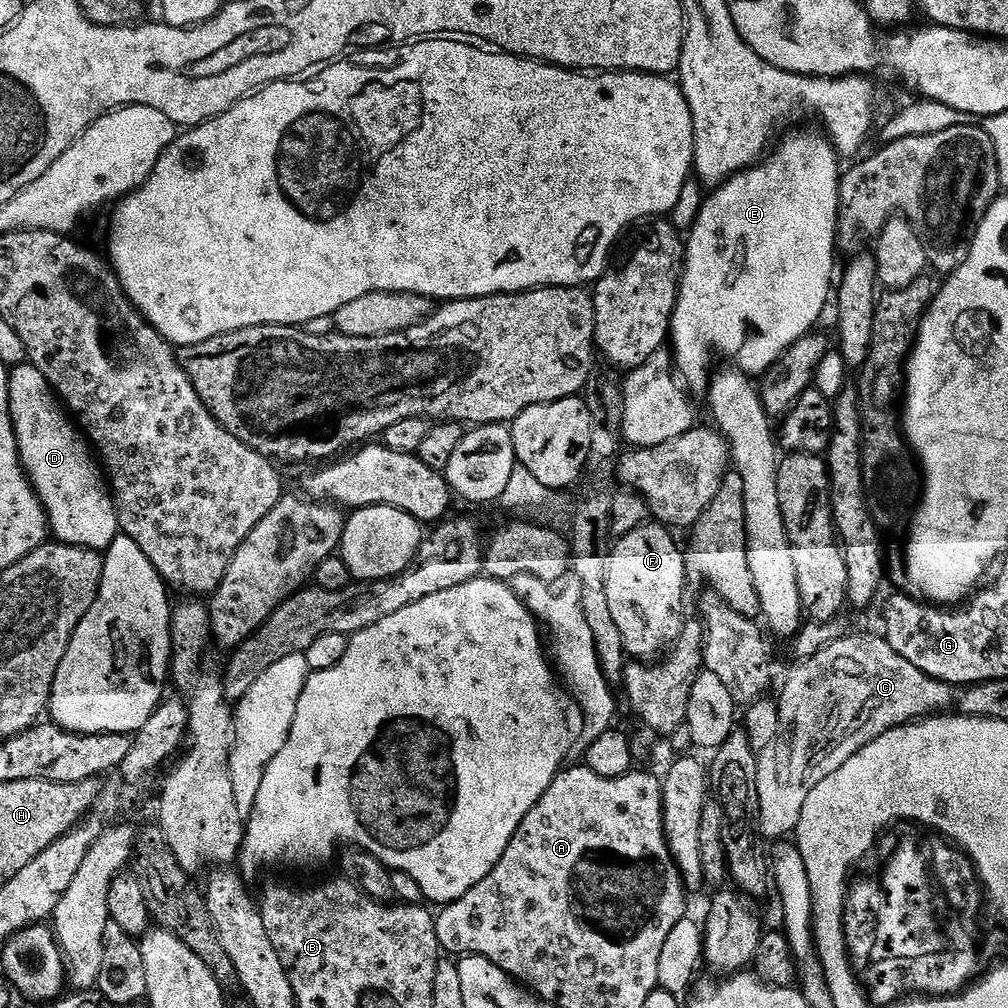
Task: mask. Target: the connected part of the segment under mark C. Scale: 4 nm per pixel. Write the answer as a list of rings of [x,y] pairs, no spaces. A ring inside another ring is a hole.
[[[845,634],[830,646],[818,650],[818,654],[814,654],[810,659],[801,660],[793,663],[793,665],[793,668],[788,672],[788,677],[784,680],[784,689],[781,690],[780,696],[778,695],[778,703],[780,705],[778,734],[774,738],[774,742],[770,742],[770,746],[766,746],[766,750],[762,750],[758,754],[756,761],[758,766],[760,835],[768,842],[783,841],[795,833],[798,826],[798,818],[802,814],[802,806],[806,802],[808,795],[810,795],[810,790],[814,790],[814,786],[818,786],[818,782],[822,782],[822,778],[830,778],[830,774],[834,774],[834,770],[838,770],[838,766],[842,766],[842,762],[846,762],[846,758],[854,758],[854,754],[858,754],[858,750],[862,750],[862,746],[874,742],[874,738],[886,734],[892,728],[900,728],[903,724],[911,724],[921,718],[928,718],[933,714],[943,713],[945,710],[951,709],[948,707],[951,704],[953,707],[954,704],[953,685],[942,682],[938,678],[930,678],[926,674],[922,674],[922,670],[918,670],[918,666],[913,666],[910,662],[906,662],[906,658],[902,658],[902,654],[898,654],[884,639],[883,635],[880,634],[876,634],[876,636],[851,636],[851,634]]]

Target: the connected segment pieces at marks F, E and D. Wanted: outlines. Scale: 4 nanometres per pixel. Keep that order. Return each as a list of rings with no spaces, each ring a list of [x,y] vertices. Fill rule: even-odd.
[[[649,522],[638,530],[619,537],[613,543],[606,578],[606,599],[610,602],[611,612],[614,613],[614,622],[618,622],[618,631],[622,634],[622,646],[629,657],[656,655],[659,657],[665,650],[671,649],[684,629],[686,623],[686,615],[684,616],[686,556],[682,548],[676,545],[676,540],[672,536],[675,535],[663,524]]]
[[[804,128],[801,132],[792,132],[780,145],[778,144],[771,149],[767,158],[761,159],[751,167],[737,172],[719,187],[713,187],[708,192],[709,196],[705,198],[700,213],[696,216],[696,225],[693,226],[692,233],[687,233],[684,245],[684,273],[680,279],[680,293],[676,299],[676,309],[672,315],[670,348],[674,353],[675,371],[679,373],[683,383],[693,393],[703,393],[710,383],[710,373],[713,371],[712,351],[729,356],[733,360],[729,361],[749,377],[759,377],[767,372],[770,366],[774,366],[774,362],[778,362],[778,358],[782,358],[784,351],[790,346],[794,346],[794,342],[798,342],[798,338],[807,336],[809,332],[813,331],[819,325],[816,323],[819,322],[824,307],[827,304],[829,307],[830,297],[834,292],[832,267],[836,264],[836,256],[838,257],[836,227],[838,226],[838,214],[840,213],[840,177],[842,175],[840,162],[842,160],[833,147],[832,141],[820,130],[811,132],[810,129]]]
[[[27,362],[13,367],[8,373],[10,390],[10,414],[16,431],[16,441],[20,451],[20,465],[24,468],[36,497],[42,502],[48,516],[51,535],[61,544],[73,544],[83,548],[93,548],[103,553],[114,543],[120,532],[116,517],[116,502],[112,499],[106,473],[83,431],[74,423],[55,390],[46,382],[46,374]]]

